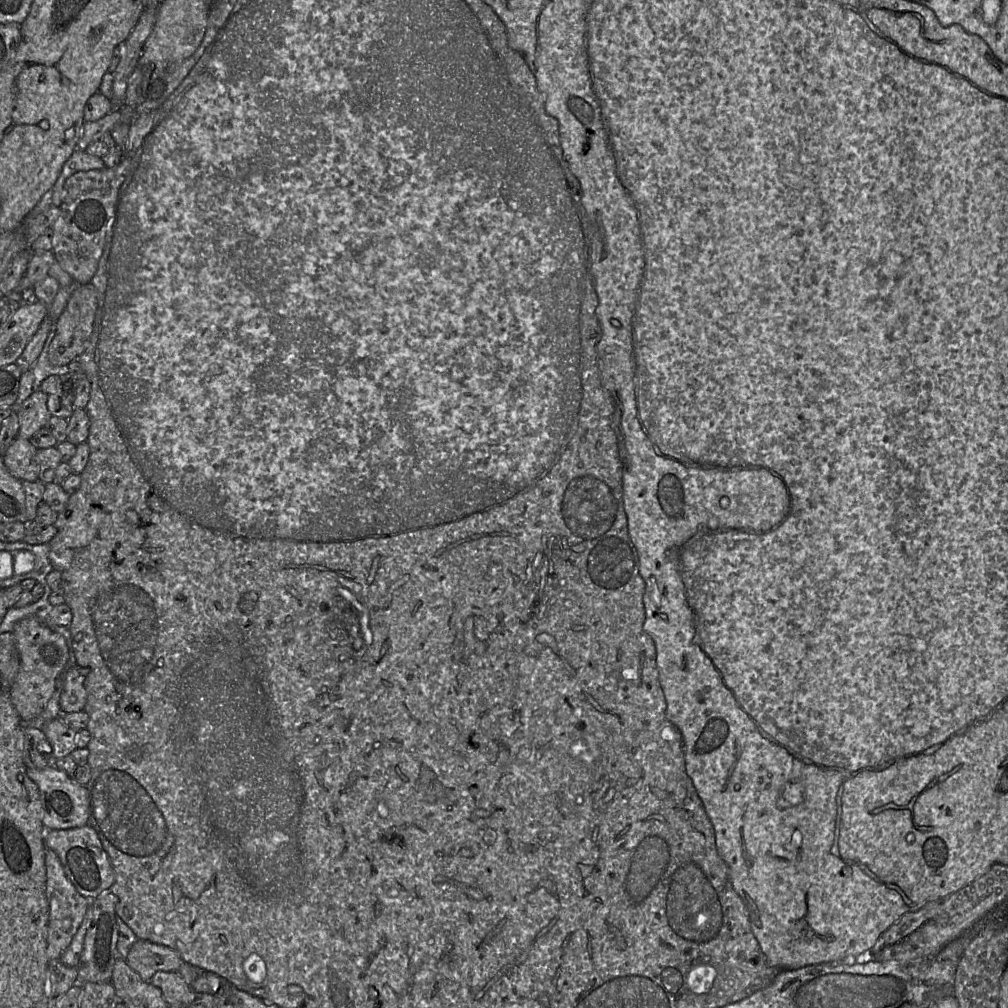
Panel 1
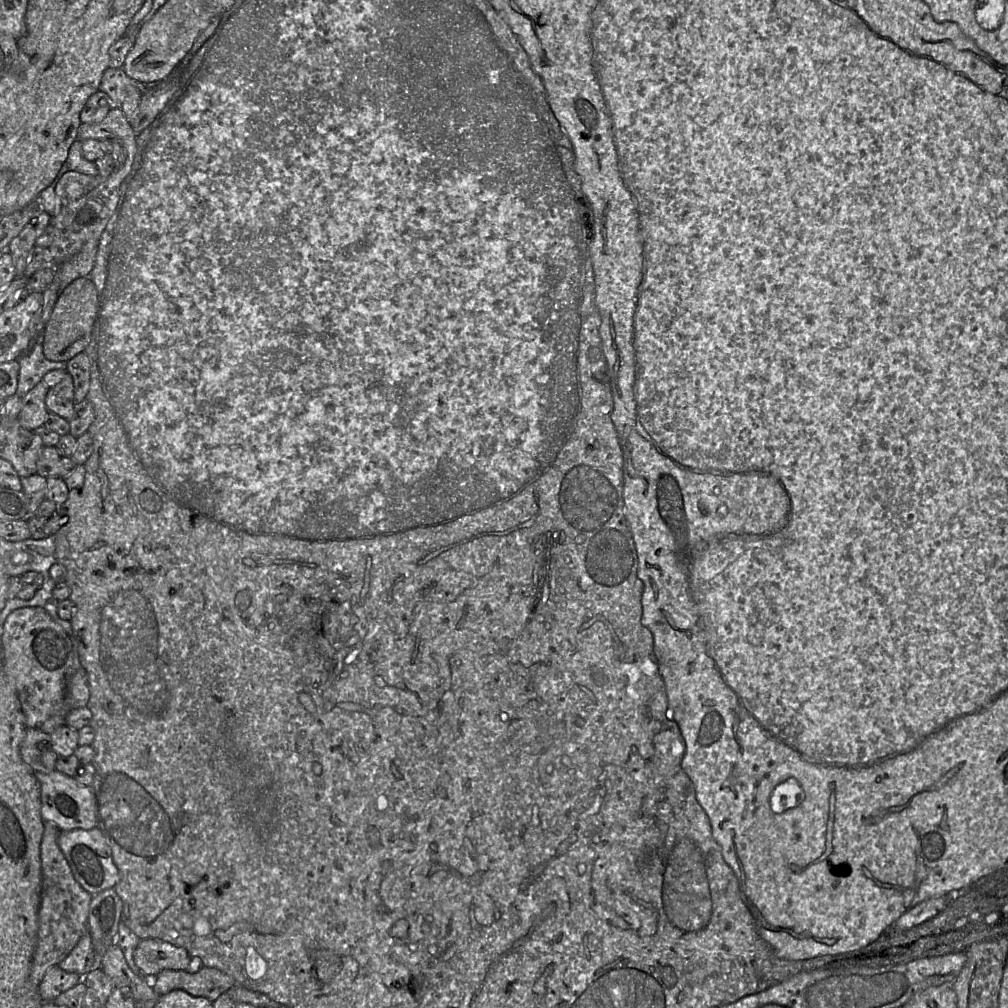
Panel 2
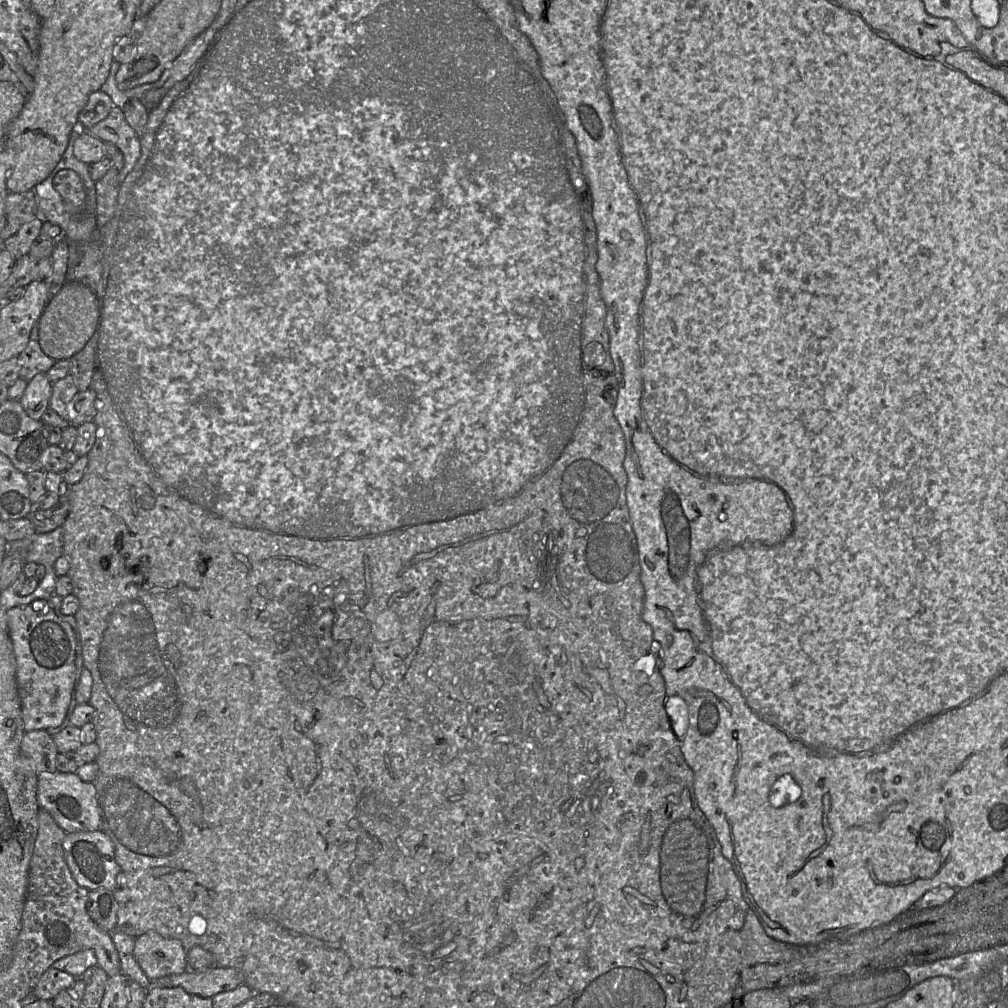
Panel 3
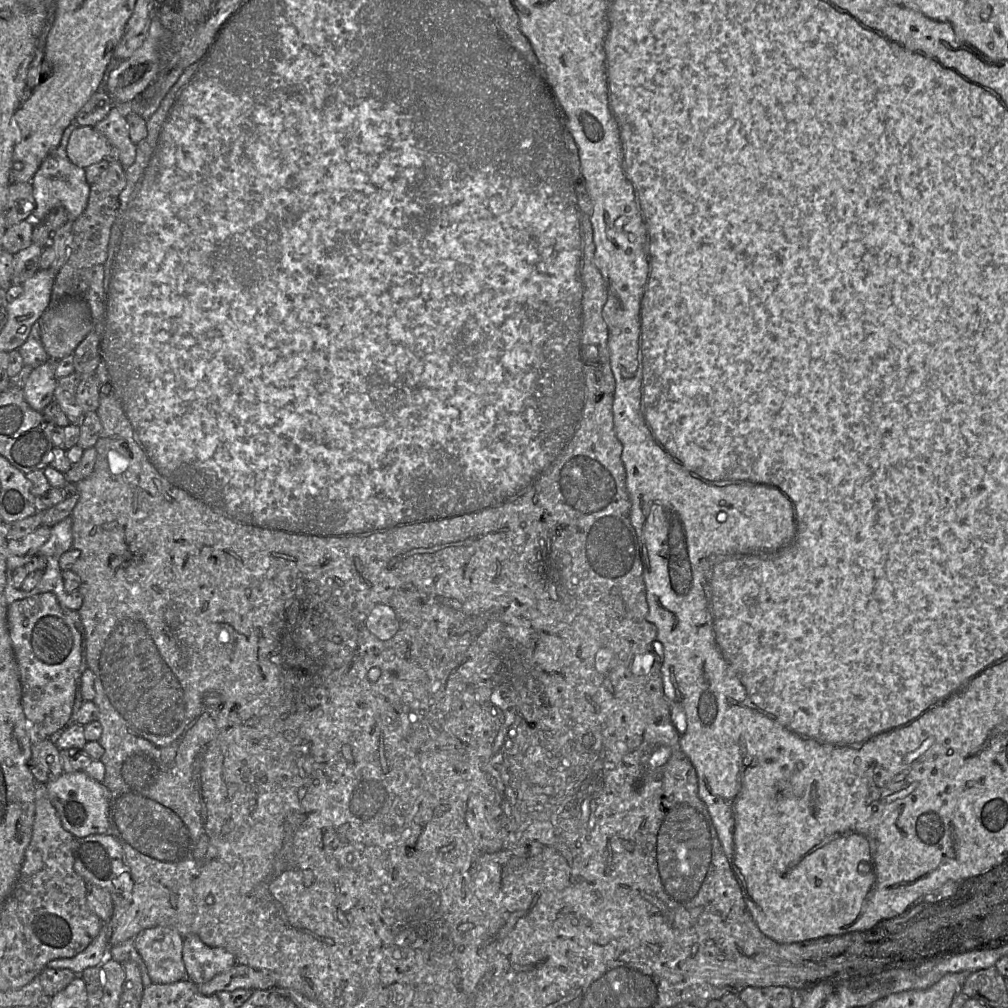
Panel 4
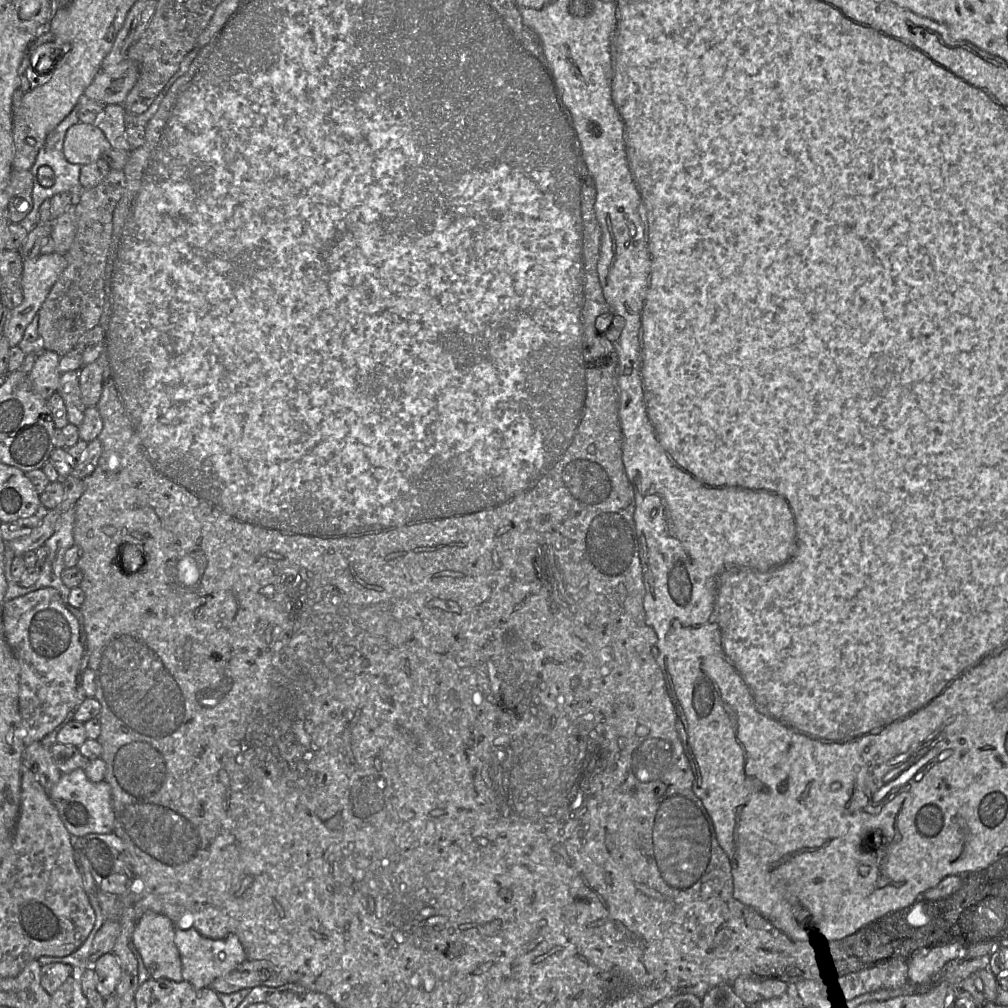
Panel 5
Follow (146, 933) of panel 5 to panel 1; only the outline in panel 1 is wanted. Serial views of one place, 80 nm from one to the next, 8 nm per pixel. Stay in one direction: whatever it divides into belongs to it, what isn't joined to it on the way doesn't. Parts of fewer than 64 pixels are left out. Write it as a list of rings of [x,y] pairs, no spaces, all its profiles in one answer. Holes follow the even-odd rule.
[[[138,939],[125,962],[144,982],[150,983],[156,972],[177,972],[184,961],[169,947]]]

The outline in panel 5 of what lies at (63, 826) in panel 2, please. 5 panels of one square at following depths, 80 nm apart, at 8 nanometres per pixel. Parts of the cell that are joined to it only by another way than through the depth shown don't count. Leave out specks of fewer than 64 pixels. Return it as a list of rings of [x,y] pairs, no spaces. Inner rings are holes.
[[[83,769],[62,774],[51,788],[49,797],[56,807],[60,819],[71,836],[84,837],[90,834],[109,834],[115,828],[110,785],[103,780],[95,783],[88,779]]]

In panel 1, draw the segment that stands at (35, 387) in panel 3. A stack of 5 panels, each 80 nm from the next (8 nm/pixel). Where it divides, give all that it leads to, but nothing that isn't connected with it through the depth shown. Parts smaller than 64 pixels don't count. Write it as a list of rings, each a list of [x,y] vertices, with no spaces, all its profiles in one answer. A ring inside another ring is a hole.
[[[39,389],[15,407],[19,418],[18,436],[31,440],[39,429],[47,426],[52,416],[47,407],[47,400],[48,394]]]

